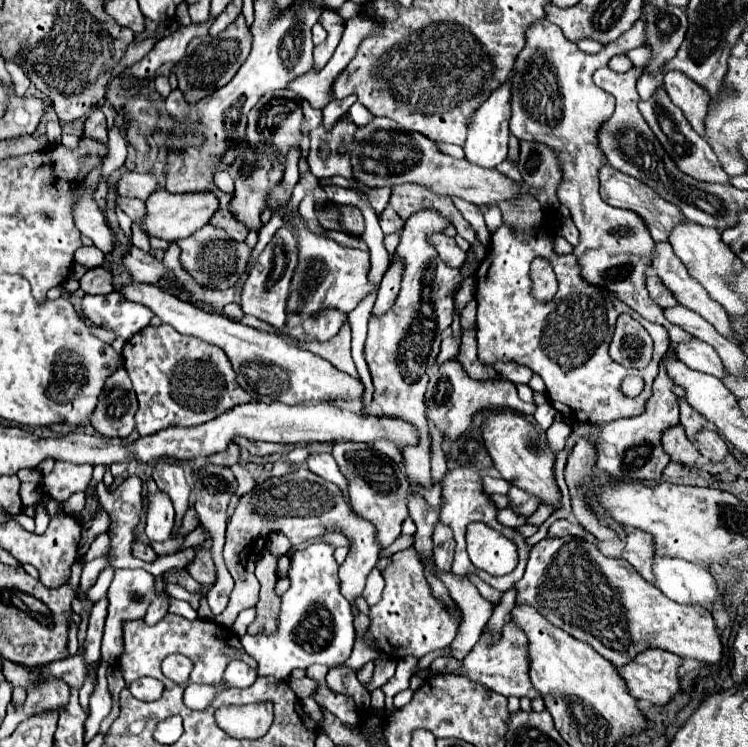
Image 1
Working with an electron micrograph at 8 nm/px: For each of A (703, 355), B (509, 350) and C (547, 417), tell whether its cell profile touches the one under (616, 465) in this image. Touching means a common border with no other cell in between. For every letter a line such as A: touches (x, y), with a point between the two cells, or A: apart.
A: touches (676, 351)
B: touches (649, 398)
C: apart

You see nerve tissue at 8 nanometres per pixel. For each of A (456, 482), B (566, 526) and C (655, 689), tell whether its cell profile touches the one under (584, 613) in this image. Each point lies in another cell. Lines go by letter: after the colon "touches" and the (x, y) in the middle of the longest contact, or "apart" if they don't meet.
A: touches (524, 567)
B: touches (565, 536)
C: touches (650, 649)

